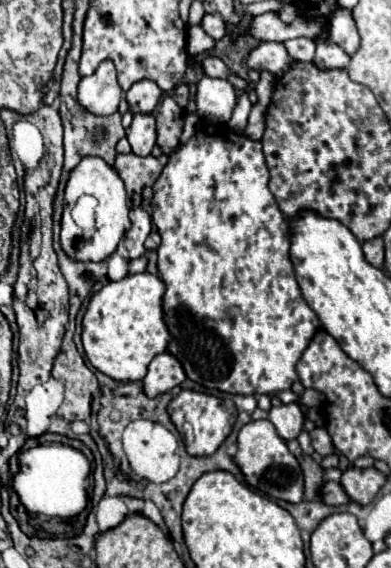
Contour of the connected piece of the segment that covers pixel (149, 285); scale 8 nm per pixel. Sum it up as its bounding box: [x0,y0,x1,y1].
[82,271,170,381]

